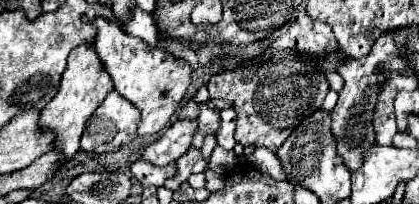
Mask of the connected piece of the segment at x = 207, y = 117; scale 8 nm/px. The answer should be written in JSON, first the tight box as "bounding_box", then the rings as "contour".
{"bounding_box":[199,103,219,135],"contour":[[[199,103],[199,129],[203,131],[203,135],[207,133],[217,133],[217,123],[219,123],[219,113],[215,109],[211,109],[207,103]]]}

